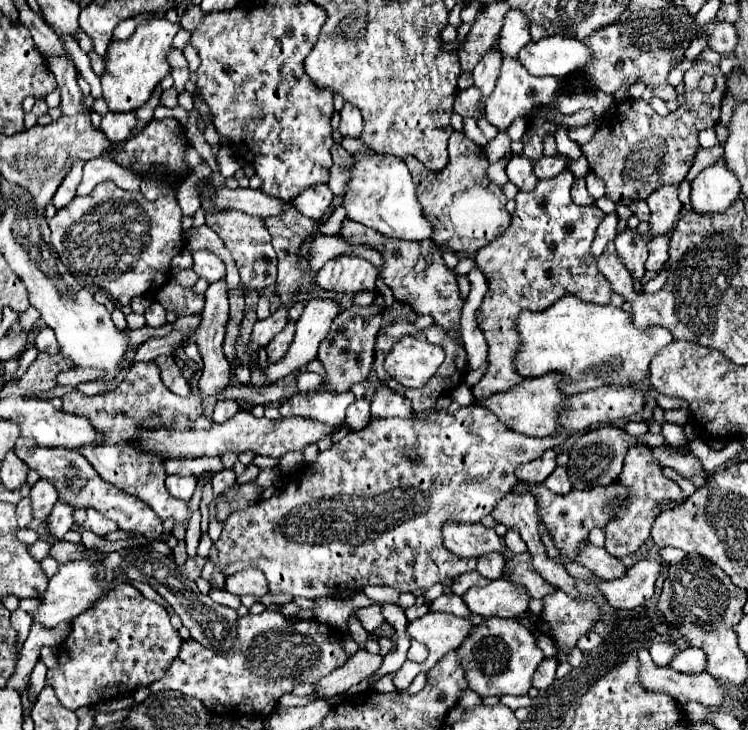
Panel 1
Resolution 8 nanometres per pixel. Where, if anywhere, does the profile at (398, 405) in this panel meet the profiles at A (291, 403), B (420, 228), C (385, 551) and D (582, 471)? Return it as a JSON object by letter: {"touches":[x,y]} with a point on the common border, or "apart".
{"A":"apart","B":"apart","C":{"touches":[393,416]},"D":"apart"}

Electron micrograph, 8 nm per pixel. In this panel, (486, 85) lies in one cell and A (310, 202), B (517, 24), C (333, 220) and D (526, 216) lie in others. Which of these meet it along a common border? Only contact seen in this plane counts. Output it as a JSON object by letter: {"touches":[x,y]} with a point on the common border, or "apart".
{"A":"apart","B":{"touches":[500,49]},"C":"apart","D":"apart"}

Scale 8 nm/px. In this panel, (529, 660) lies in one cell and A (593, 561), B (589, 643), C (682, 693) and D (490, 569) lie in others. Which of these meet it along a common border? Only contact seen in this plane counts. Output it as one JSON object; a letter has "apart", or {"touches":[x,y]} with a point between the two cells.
{"A":"apart","B":"apart","C":"apart","D":"apart"}

